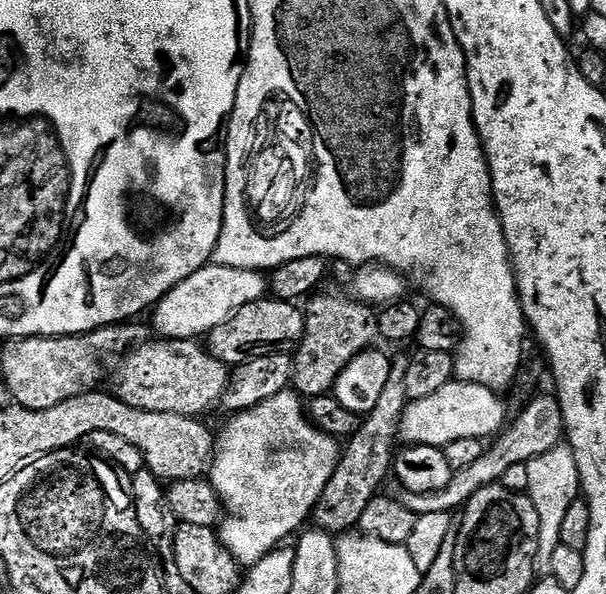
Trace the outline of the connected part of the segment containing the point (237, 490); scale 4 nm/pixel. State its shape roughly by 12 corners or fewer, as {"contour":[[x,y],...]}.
{"contour":[[303,397],[233,413],[208,479],[252,566],[311,519],[340,444]]}

